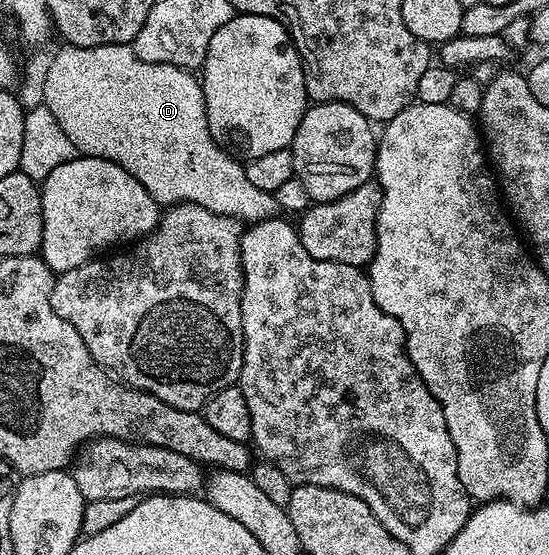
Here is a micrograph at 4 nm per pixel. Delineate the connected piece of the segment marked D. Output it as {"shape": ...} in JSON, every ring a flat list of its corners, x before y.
{"shape":[[126,43,97,45,94,48,63,45,60,48,60,51,47,63,47,76,43,86,43,103,49,109,49,113,53,113,53,117,57,117,57,125,61,125,61,129,65,129,65,137,69,137,69,141,73,141,75,150,79,155,92,155,98,159,108,159,117,165,121,165,121,169,125,169,125,173,137,177,137,181,141,181,141,185,145,185,148,193,163,205,176,202,196,203,219,215,233,215,245,221,270,219,276,214,274,194,257,189,257,185,253,185,253,181,249,181,244,164,242,162,239,164,237,160,230,159,223,152,226,150,211,136,211,131,207,128,207,110,205,109,203,84,196,76,195,79,191,76,194,74,188,68,141,61,141,57,137,57,134,46]]}

